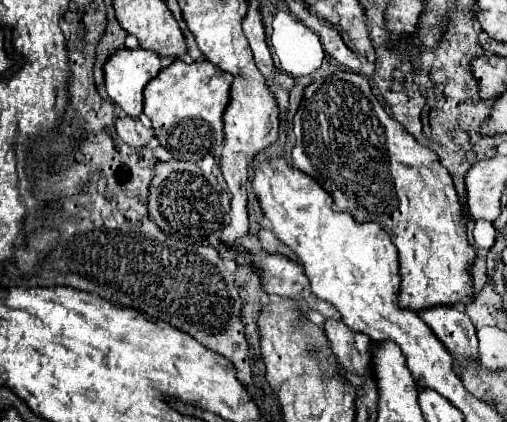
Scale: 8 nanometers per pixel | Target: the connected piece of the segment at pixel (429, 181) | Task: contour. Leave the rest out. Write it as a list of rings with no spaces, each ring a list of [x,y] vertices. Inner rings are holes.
[[[337,69],[325,77],[317,77],[313,79],[305,91],[303,91],[303,101],[293,117],[293,133],[297,137],[297,143],[293,147],[293,167],[299,169],[301,173],[313,177],[335,201],[335,205],[339,207],[339,211],[349,211],[355,215],[357,221],[377,221],[385,233],[391,237],[393,245],[397,247],[397,253],[399,253],[399,275],[401,275],[401,289],[399,289],[399,303],[401,307],[407,307],[407,309],[413,309],[413,311],[419,311],[419,317],[431,327],[431,331],[445,343],[445,347],[451,351],[451,355],[455,357],[455,365],[459,363],[459,359],[477,359],[479,353],[477,353],[477,337],[475,337],[475,327],[469,319],[469,315],[465,311],[461,311],[461,307],[453,305],[453,303],[469,303],[473,299],[473,287],[471,287],[471,263],[475,259],[475,249],[469,245],[467,241],[467,235],[465,235],[465,225],[463,225],[463,215],[461,215],[461,205],[459,205],[459,197],[457,197],[457,191],[453,187],[453,179],[449,175],[449,171],[441,165],[437,153],[425,145],[419,145],[419,141],[405,131],[405,127],[401,127],[385,109],[383,105],[379,103],[379,99],[373,95],[371,91],[371,83],[365,75],[359,75],[355,71],[349,71],[349,69]]]

